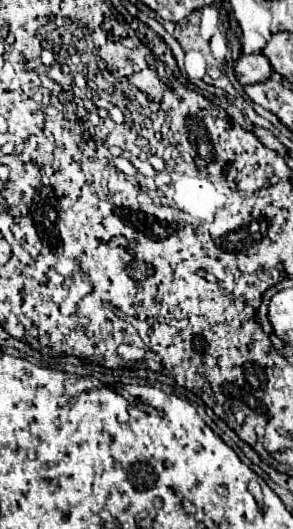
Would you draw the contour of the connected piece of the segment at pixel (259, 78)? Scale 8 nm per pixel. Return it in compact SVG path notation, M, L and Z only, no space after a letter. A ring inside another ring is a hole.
M252 53L252 55L240 55L234 71L236 79L242 85L252 85L268 81L272 75L272 65L262 53Z

